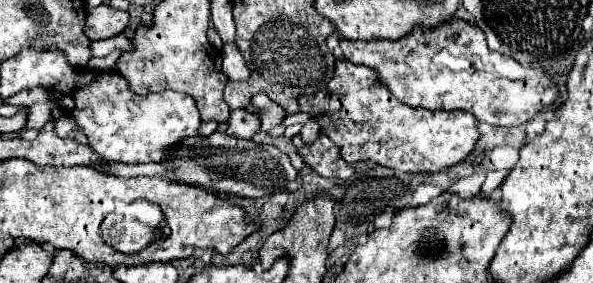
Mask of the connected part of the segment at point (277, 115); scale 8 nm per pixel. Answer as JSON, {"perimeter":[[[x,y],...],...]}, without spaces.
{"perimeter":[[[255,95],[255,99],[251,99],[251,105],[257,107],[257,115],[261,119],[261,131],[263,133],[267,133],[273,125],[283,123],[285,111],[277,103],[269,101],[265,95]]]}

